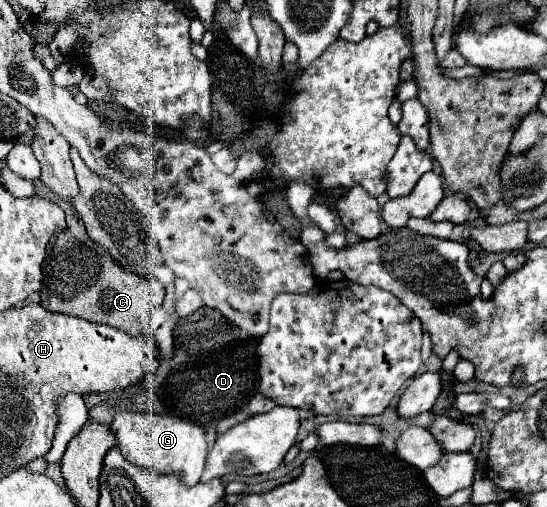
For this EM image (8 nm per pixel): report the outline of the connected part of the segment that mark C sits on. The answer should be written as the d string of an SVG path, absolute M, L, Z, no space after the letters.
M59 199L59 205L65 211L67 227L57 231L47 245L47 275L41 287L41 305L49 311L75 315L93 323L117 327L131 335L141 335L149 325L151 309L163 303L165 287L155 277L139 277L125 271L121 265L115 265L109 251L89 239L75 207L63 199Z

